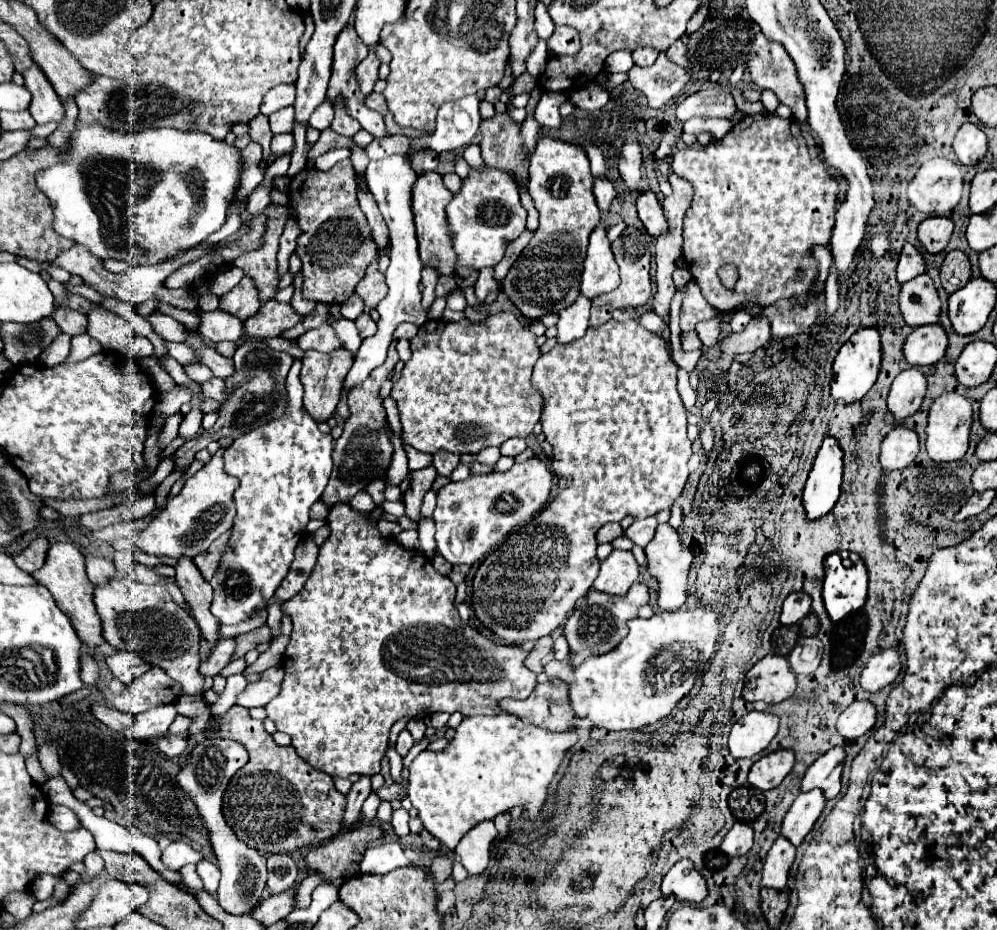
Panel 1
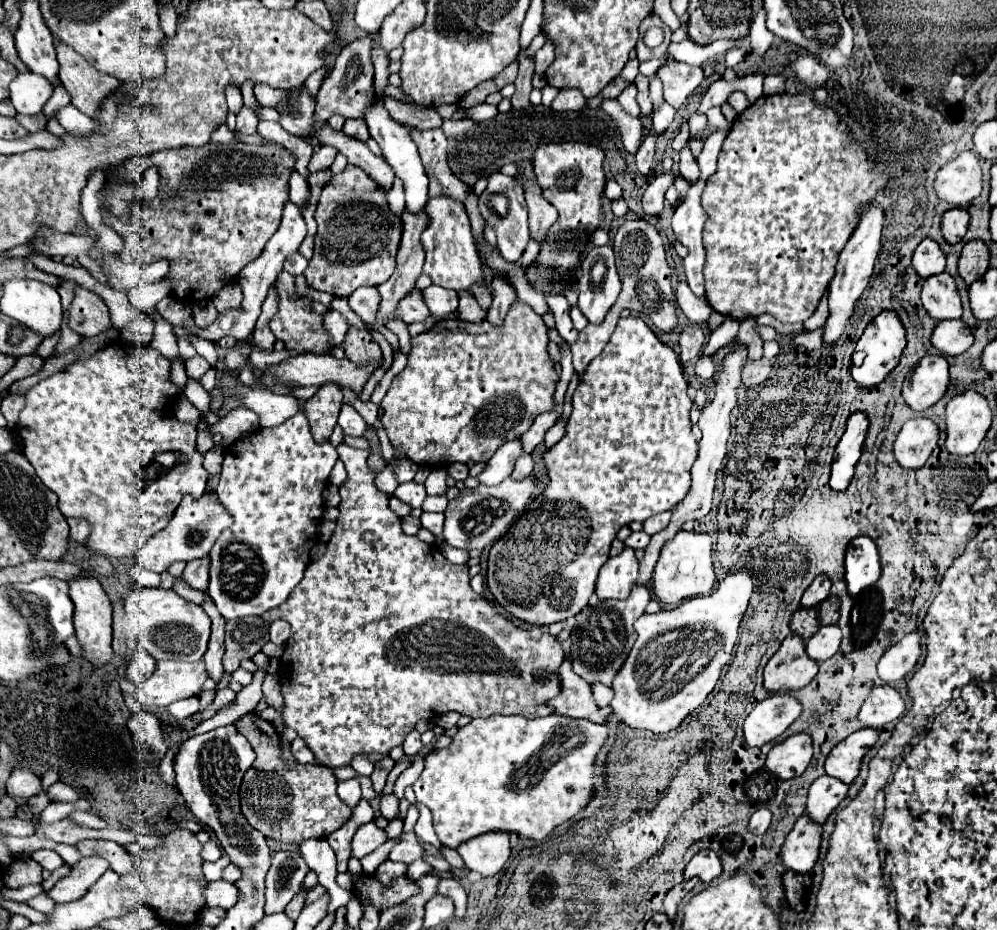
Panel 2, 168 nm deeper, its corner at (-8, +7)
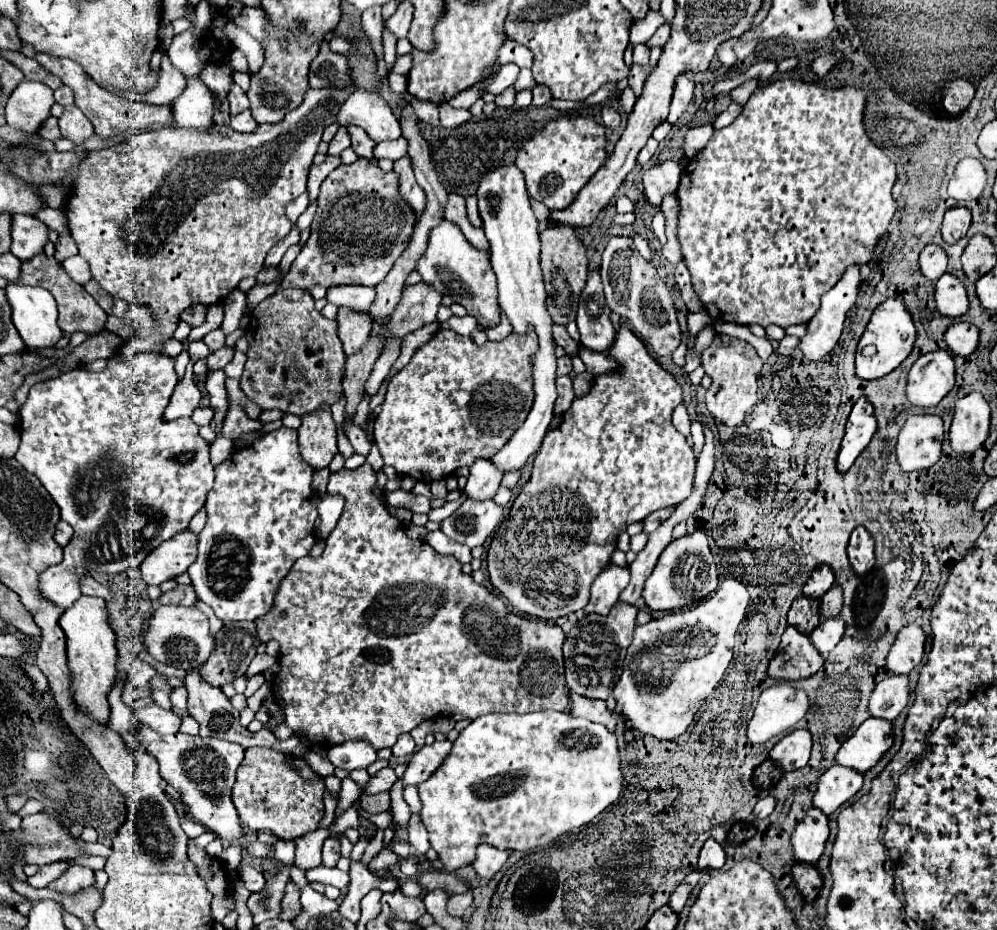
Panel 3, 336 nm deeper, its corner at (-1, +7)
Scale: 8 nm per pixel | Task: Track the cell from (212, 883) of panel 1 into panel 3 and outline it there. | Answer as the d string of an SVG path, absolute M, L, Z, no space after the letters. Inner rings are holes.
M241 865L241 879L245 883L245 887L251 891L251 893L259 893L265 889L265 877L261 871L249 867L249 865Z

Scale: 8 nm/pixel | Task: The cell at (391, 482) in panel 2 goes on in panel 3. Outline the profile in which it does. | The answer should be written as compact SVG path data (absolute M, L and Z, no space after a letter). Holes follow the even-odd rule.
M439 329L433 339L429 343L425 343L411 359L411 363L399 373L395 375L391 381L389 381L389 387L387 387L387 395L385 395L385 401L381 405L381 413L377 415L375 419L375 441L377 441L377 447L381 451L381 457L385 461L385 465L391 465L395 467L397 473L403 473L403 475L409 475L417 481L425 481L425 483L431 483L431 481L437 481L437 479L445 479L449 477L451 473L455 473L459 467L463 465L473 465L475 459L489 459L493 457L493 453L497 453L505 443L507 439L515 433L517 427L523 425L529 409L531 409L531 403L533 403L533 379L531 379L531 365L529 365L529 357L533 355L533 349L537 349L537 337L533 337L533 333L527 333L525 337L521 337L519 333L511 333L509 337L505 337L503 341L499 343L493 343L493 341L487 341L485 345L473 345L469 337L463 337L463 335L457 335L453 333L451 329Z

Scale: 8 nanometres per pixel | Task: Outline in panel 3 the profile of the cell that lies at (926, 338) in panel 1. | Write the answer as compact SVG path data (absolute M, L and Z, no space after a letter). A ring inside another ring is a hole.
M955 323L945 331L945 343L953 355L971 355L979 345L979 329L971 323Z

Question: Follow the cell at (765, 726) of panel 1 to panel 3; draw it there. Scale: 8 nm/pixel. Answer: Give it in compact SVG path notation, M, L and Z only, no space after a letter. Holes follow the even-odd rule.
M783 681L767 687L755 707L755 715L749 721L747 737L751 743L765 743L801 721L809 711L807 693Z

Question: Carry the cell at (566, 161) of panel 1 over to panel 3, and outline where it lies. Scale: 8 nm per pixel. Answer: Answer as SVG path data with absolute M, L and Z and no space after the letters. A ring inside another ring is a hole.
M559 117L549 121L519 149L519 155L515 159L517 167L525 173L529 197L533 201L541 201L545 207L571 205L581 187L605 163L605 143L605 127L593 119Z

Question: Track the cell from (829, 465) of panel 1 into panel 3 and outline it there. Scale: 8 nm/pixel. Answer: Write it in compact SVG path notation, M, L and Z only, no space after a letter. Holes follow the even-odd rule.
M861 397L853 405L853 411L847 421L845 437L843 437L839 455L837 455L837 469L839 471L847 471L853 465L853 461L859 457L859 453L873 439L875 431L877 431L877 419L875 419L873 405L869 403L867 397Z

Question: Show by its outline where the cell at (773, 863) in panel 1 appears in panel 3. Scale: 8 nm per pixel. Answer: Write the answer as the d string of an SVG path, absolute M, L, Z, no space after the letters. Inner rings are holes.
M813 807L805 819L797 825L791 841L795 847L795 859L803 863L817 863L823 855L825 841L829 839L829 817Z

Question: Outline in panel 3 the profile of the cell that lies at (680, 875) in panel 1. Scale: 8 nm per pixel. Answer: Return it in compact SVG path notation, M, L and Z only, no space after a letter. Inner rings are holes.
M707 839L703 849L701 849L701 855L699 855L699 869L705 871L705 869L721 869L725 865L725 849L715 841L715 839Z

